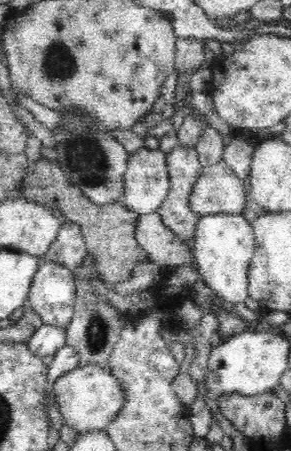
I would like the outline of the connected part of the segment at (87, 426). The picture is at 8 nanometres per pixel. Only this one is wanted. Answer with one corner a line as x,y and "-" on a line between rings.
97,365
78,366
59,376
51,387
58,409
63,415
64,424
69,425
79,434
106,430
125,404
125,389
121,381
110,369

